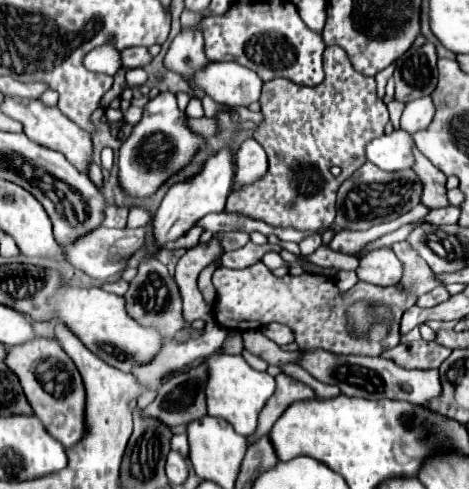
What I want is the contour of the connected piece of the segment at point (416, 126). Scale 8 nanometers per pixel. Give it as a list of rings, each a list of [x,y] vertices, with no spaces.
[[[422,97],[422,99],[414,99],[410,103],[406,103],[402,119],[400,119],[400,127],[408,133],[416,133],[420,129],[426,129],[430,125],[434,117],[434,105],[430,97]]]

